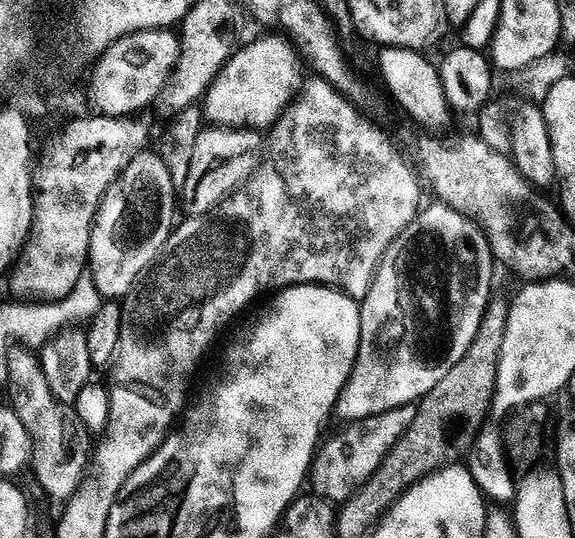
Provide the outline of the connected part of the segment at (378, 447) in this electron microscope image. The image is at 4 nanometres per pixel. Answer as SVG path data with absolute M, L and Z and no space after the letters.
M412 404L384 411L380 415L351 423L337 438L325 441L312 459L310 486L316 489L313 491L333 504L349 502L376 475L394 444L406 432L406 428L410 428L416 411L417 407Z

